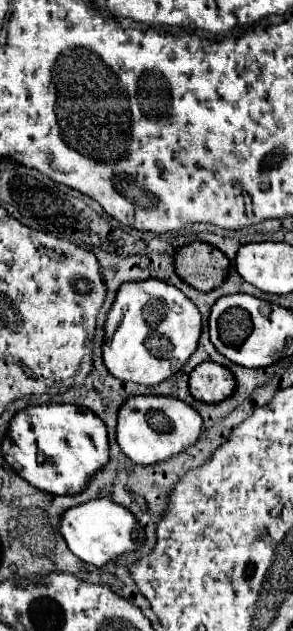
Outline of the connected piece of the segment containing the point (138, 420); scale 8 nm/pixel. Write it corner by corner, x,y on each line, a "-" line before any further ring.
136,395
132,399
126,399
126,403
122,403
118,411
116,441
122,453
132,459
132,463
154,465
194,445
200,437
200,429
202,429
202,419
188,403
176,397

